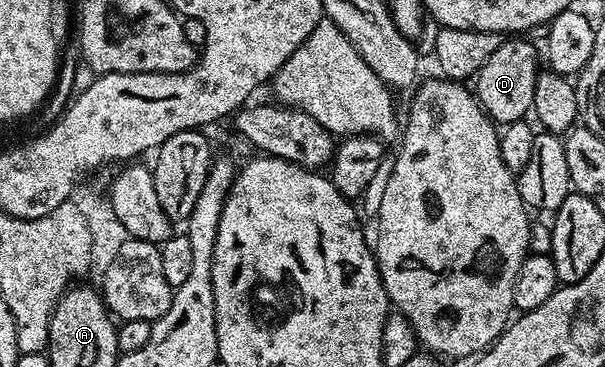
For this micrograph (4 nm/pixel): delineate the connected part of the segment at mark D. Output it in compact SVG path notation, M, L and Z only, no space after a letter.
M521 36L510 37L501 47L492 52L490 58L482 64L475 75L477 103L497 124L520 122L533 108L539 73L537 67L539 50L538 47L536 50L531 43L524 42L523 39L524 37Z

